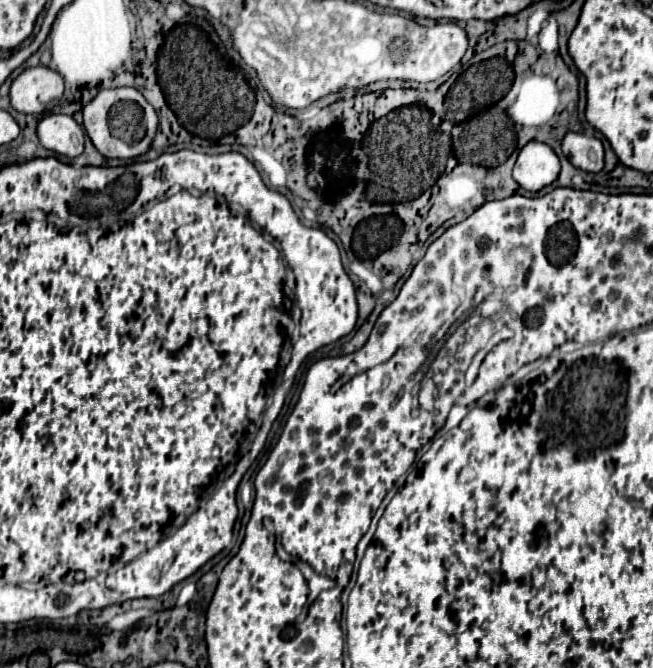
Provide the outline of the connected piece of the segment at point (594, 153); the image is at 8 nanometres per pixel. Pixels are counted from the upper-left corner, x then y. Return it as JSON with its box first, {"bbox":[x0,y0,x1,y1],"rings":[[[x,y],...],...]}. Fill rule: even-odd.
{"bbox":[562,132,604,172],"rings":[[[568,132],[562,140],[562,152],[580,170],[600,172],[604,166],[602,142],[596,136],[586,136],[582,132]]]}

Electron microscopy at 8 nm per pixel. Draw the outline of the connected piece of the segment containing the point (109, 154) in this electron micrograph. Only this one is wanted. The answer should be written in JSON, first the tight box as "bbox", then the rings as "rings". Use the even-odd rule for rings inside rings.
{"bbox":[82,88,158,158],"rings":[[[106,88],[100,90],[82,110],[84,128],[96,146],[96,150],[106,158],[136,158],[144,154],[156,134],[158,116],[154,108],[136,88]]]}

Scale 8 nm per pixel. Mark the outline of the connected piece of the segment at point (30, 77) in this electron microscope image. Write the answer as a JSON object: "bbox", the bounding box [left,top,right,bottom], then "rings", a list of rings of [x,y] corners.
{"bbox":[10,66,64,114],"rings":[[[48,66],[26,68],[10,86],[10,102],[18,112],[38,114],[52,108],[64,92],[64,80]]]}

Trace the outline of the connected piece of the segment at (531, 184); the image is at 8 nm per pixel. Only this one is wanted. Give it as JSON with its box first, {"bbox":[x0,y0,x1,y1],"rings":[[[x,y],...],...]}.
{"bbox":[514,140,560,192],"rings":[[[530,140],[518,154],[514,166],[514,180],[528,192],[538,192],[540,188],[552,184],[560,172],[560,160],[556,152],[538,140]]]}

